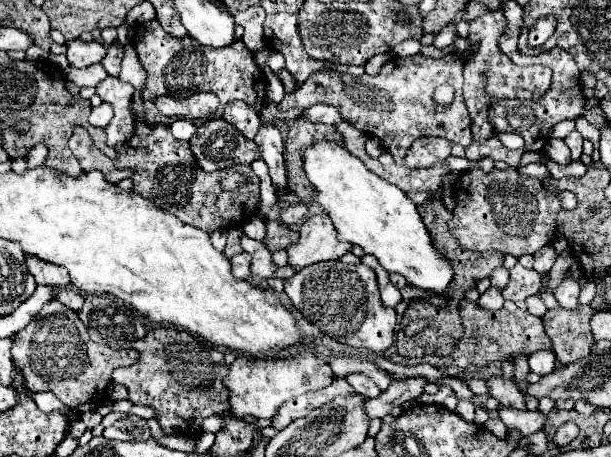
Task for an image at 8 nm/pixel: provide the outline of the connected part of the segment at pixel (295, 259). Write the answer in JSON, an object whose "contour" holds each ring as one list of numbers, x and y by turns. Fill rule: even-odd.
{"contour":[[314,215,302,223,300,239,286,247,288,265,302,271,320,261,338,261,352,249,350,243,340,241,328,215]]}

